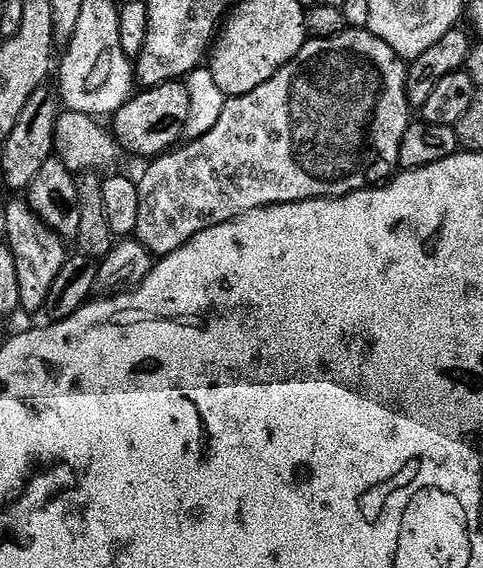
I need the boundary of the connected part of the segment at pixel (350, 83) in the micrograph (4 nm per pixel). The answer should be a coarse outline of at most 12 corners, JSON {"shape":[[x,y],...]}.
{"shape":[[309,39],[138,180],[169,256],[271,204],[397,175],[410,72]]}

